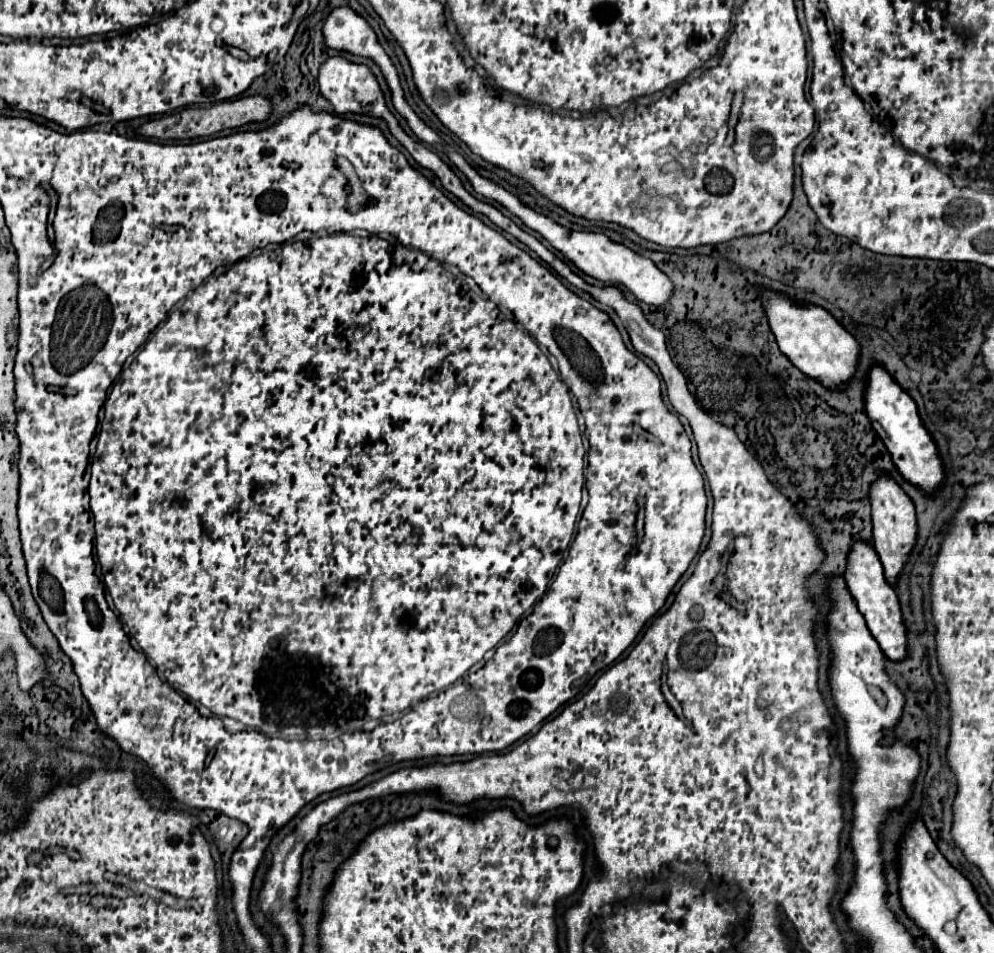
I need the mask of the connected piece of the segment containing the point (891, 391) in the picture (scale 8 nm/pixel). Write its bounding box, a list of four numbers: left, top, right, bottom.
[864,364,944,494]

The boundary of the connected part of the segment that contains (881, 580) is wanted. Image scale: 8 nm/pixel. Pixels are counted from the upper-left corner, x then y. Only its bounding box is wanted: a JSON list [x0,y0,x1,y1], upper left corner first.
[844,542,906,660]

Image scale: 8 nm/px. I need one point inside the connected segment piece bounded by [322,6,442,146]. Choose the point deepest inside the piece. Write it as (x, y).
(344, 29)

